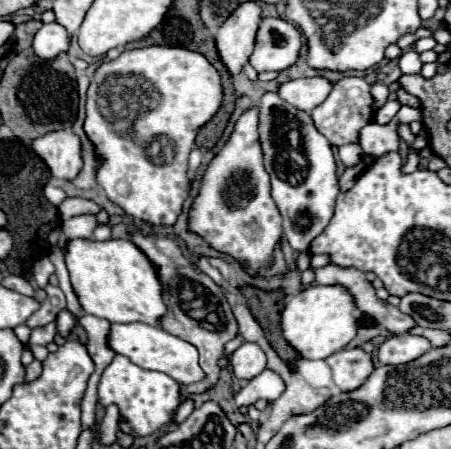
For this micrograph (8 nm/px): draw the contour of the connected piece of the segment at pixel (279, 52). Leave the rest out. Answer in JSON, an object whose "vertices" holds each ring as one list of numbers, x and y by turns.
{"vertices":[[278,17,262,19,250,63,256,71,282,71,296,63,302,47,300,31]]}

